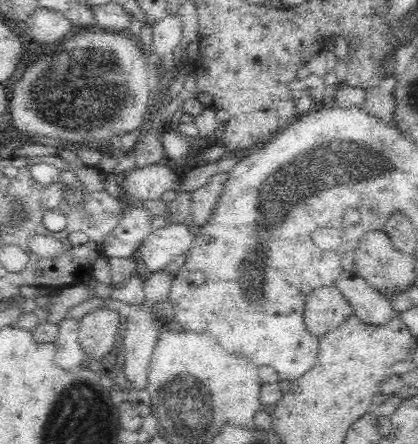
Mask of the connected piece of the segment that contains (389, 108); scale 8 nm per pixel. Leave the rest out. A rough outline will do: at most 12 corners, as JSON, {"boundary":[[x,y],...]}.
{"boundary":[[394,76],[365,89],[361,109],[396,127]]}

